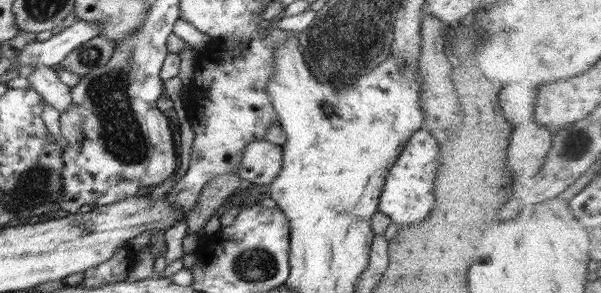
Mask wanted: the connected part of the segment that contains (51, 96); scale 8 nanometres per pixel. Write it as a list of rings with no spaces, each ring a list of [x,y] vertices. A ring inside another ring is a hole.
[[[33,63],[31,68],[33,68],[33,72],[27,76],[31,89],[38,92],[43,100],[59,112],[67,111],[73,98],[71,98],[69,86],[63,84],[59,79],[59,71],[41,63]]]

